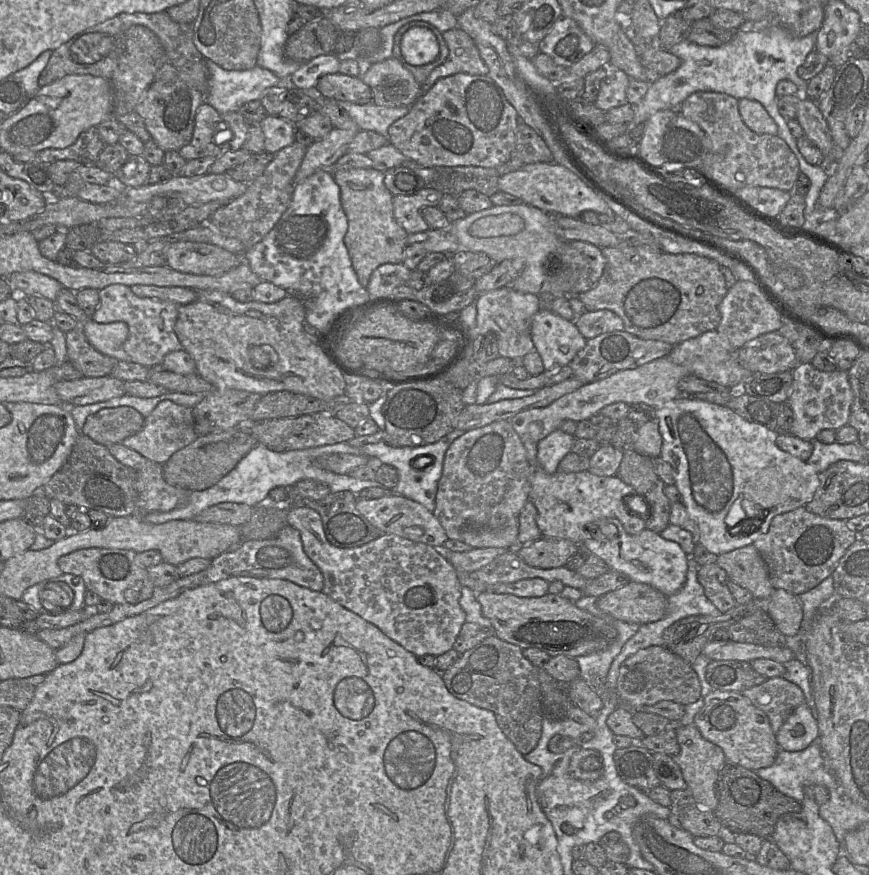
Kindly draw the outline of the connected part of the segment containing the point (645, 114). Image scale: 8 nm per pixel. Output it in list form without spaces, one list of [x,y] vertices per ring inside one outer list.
[[[778,23],[765,28],[747,28],[744,25],[736,30],[732,39],[718,47],[706,47],[694,44],[687,39],[672,46],[668,52],[681,60],[680,66],[673,72],[658,77],[649,84],[645,96],[636,104],[633,126],[650,118],[660,110],[677,109],[692,93],[697,91],[724,93],[739,100],[742,98],[758,101],[778,126],[777,136],[783,139],[796,156],[799,170],[810,180],[810,189],[805,195],[805,223],[816,208],[820,192],[829,177],[825,166],[809,164],[797,148],[796,140],[777,108],[776,85],[786,79],[792,81],[804,95],[807,82],[797,74],[798,68],[804,63],[807,55],[815,50],[817,32],[798,37]]]

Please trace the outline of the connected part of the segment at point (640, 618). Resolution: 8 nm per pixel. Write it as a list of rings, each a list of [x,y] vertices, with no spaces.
[[[628,582],[597,598],[597,607],[610,618],[638,625],[655,622],[667,613],[667,599],[654,587]]]

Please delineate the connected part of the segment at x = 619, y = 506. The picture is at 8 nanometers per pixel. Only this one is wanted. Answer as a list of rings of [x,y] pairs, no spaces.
[[[531,439],[521,440],[530,463],[529,501],[537,509],[536,523],[544,537],[567,539],[581,546],[585,539],[591,538],[591,533],[586,529],[587,524],[600,518],[618,519],[630,535],[636,535],[646,529],[645,518],[640,515],[640,505],[632,512],[627,507],[627,500],[636,499],[635,489],[617,475],[597,476],[588,470],[574,473],[557,471],[548,474],[537,463],[538,443]]]

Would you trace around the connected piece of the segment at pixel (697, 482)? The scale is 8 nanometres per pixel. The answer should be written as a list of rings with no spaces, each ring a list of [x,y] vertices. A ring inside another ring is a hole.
[[[681,394],[656,408],[655,419],[662,436],[660,458],[671,466],[682,503],[698,526],[698,543],[717,556],[753,545],[775,516],[804,507],[819,486],[812,466],[777,446],[773,428],[749,422],[725,405]],[[755,523],[759,526],[751,528]],[[743,530],[751,533],[737,535]]]

